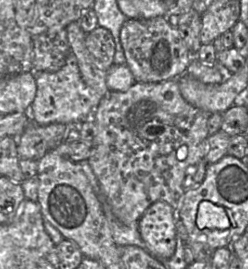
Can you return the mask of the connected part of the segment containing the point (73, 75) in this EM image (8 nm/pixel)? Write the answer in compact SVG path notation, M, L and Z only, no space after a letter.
M72 54L68 55L65 65L57 72L34 72L37 91L34 101L29 108L29 120L36 122L38 125L48 125L50 123L63 123L68 126L79 126L79 124L91 116L101 101L101 97L83 81L77 59Z

